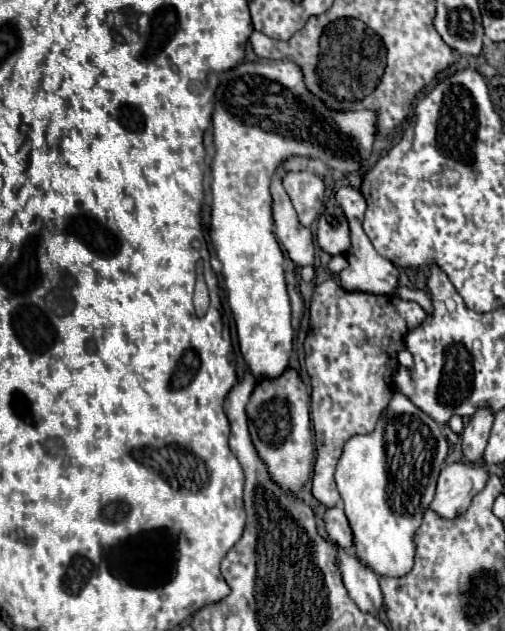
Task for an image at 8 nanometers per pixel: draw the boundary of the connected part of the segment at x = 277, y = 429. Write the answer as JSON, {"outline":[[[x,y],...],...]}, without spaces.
{"outline":[[[286,369],[278,379],[264,379],[252,391],[248,413],[248,431],[258,457],[268,467],[270,479],[286,493],[298,495],[310,479],[314,467],[314,439],[310,429],[310,393],[294,369]]]}

